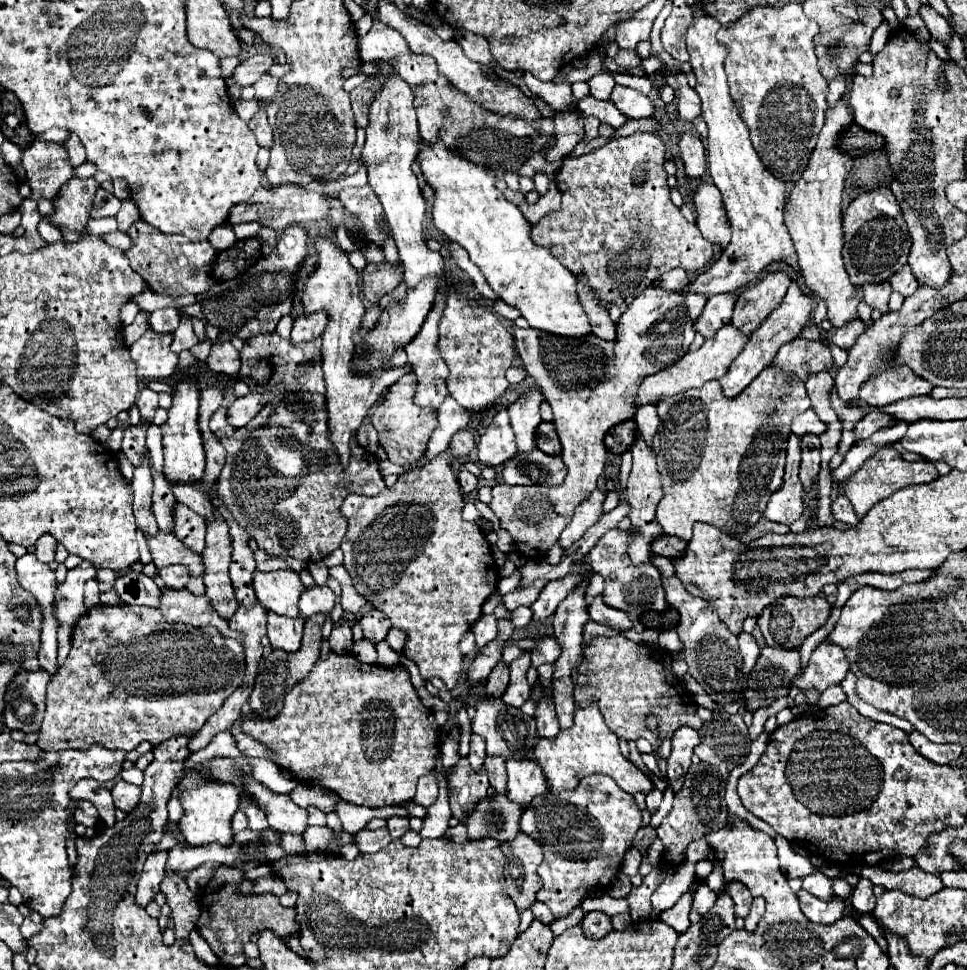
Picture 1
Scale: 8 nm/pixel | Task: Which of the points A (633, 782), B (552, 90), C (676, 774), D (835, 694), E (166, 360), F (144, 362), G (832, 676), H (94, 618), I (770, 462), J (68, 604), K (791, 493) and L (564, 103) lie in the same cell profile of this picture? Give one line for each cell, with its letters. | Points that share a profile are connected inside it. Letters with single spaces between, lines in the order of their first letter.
A
B L
C
D
E F
G
H
I
J
K

